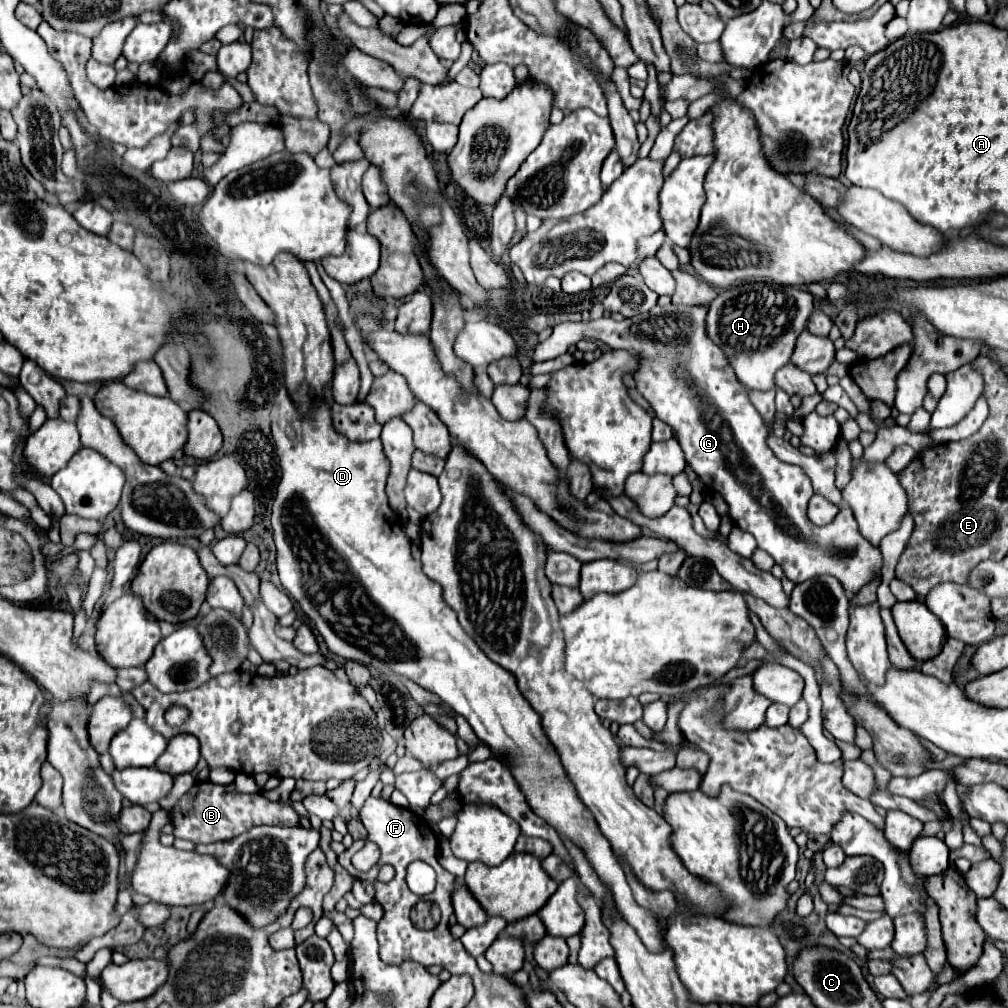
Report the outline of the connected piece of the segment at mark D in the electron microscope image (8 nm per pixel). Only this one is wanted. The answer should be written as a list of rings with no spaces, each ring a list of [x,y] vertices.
[[[286,388],[278,390],[270,418],[276,454],[282,466],[282,478],[276,488],[272,506],[272,528],[278,550],[276,566],[282,586],[314,622],[328,650],[346,660],[354,660],[364,666],[374,664],[374,668],[382,666],[382,670],[392,670],[400,676],[406,676],[428,692],[434,692],[452,710],[462,714],[482,742],[488,742],[494,752],[500,750],[506,754],[508,768],[524,790],[534,814],[544,818],[560,834],[572,838],[584,850],[590,866],[598,878],[612,888],[618,910],[638,932],[646,948],[662,950],[662,932],[656,924],[654,914],[636,904],[626,876],[612,854],[610,842],[598,834],[598,826],[590,810],[586,810],[586,806],[576,796],[576,790],[560,764],[560,756],[540,726],[540,716],[520,694],[516,678],[496,662],[488,660],[478,644],[468,634],[464,634],[456,612],[452,612],[452,608],[442,602],[440,584],[432,582],[422,572],[422,564],[412,558],[412,542],[404,534],[400,518],[390,508],[384,492],[390,468],[388,458],[382,452],[382,442],[350,442],[338,434],[332,426],[330,408],[326,404],[316,406],[310,418],[300,418]]]

